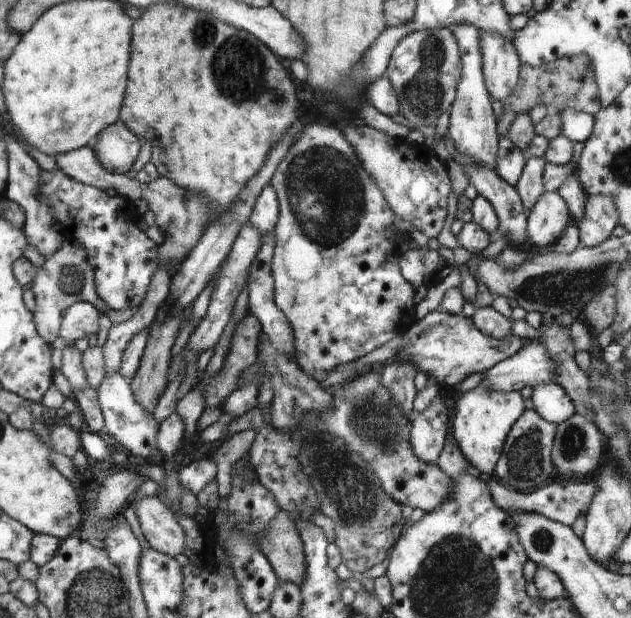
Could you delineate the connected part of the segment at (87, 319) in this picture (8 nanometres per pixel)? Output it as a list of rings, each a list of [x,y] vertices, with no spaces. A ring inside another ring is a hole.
[[[80,302],[73,305],[66,313],[60,337],[69,343],[69,347],[75,347],[80,339],[89,339],[93,333],[99,334],[101,315],[103,313],[93,303]]]

